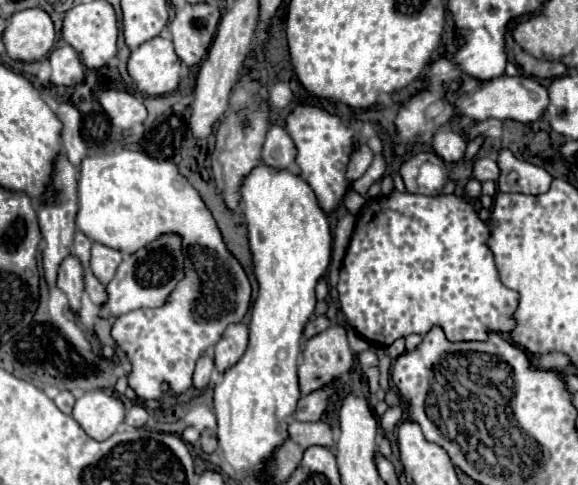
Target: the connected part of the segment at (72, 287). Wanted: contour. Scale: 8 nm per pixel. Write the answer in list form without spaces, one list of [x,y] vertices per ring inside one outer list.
[[[68,255],[68,259],[60,263],[58,287],[68,295],[70,309],[76,313],[80,309],[80,297],[84,291],[84,267],[76,255]]]

